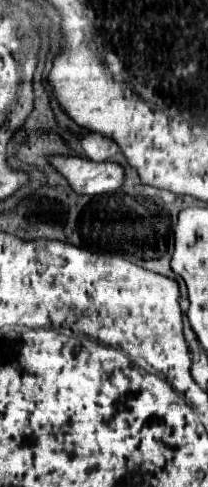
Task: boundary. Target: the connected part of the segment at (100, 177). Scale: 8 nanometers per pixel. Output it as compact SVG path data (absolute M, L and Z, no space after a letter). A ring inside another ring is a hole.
M51 155L47 157L47 161L67 179L69 187L77 195L111 193L123 185L121 165L111 161L95 163L85 157L69 157L69 155Z

